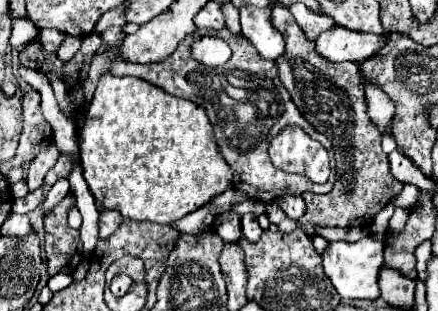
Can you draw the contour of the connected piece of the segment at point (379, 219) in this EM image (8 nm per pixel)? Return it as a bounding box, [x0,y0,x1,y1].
[369,207,395,233]

